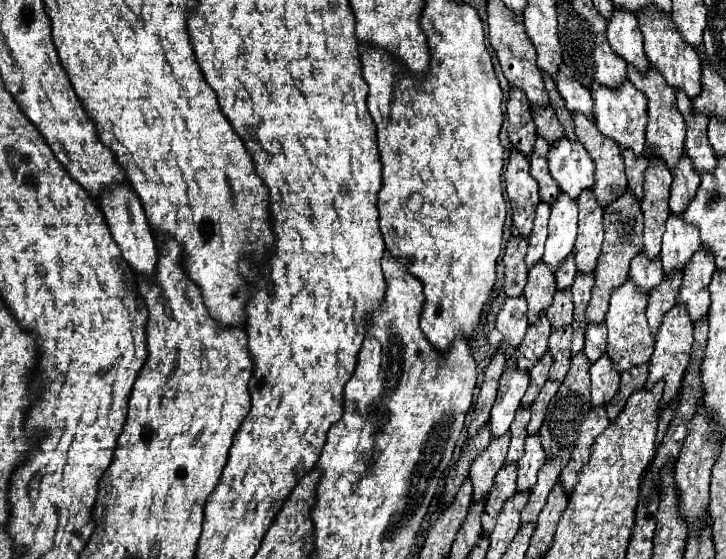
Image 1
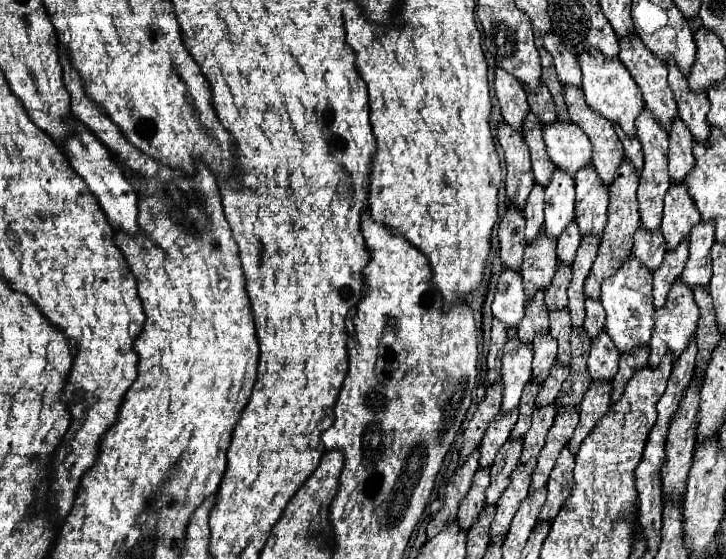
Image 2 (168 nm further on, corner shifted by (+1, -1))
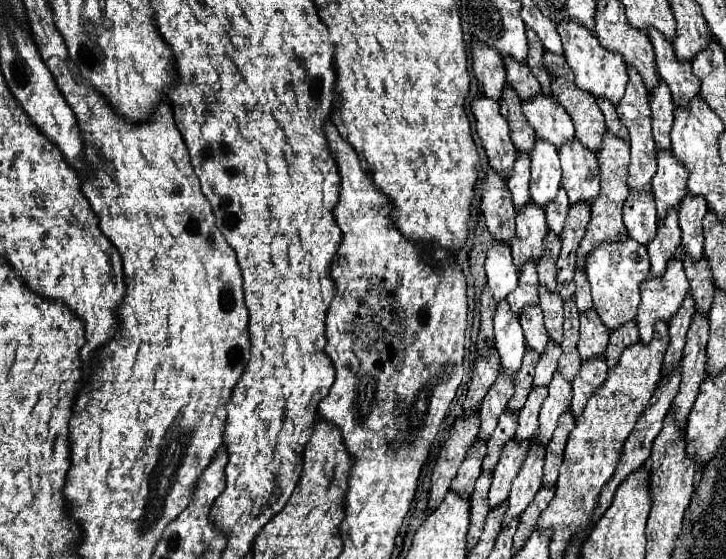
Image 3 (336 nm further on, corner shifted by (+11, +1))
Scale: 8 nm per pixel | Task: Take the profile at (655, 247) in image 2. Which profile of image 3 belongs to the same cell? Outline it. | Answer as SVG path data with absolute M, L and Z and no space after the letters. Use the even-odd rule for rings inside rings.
M629 192L623 208L623 222L629 238L639 244L649 244L657 232L657 212L653 192Z

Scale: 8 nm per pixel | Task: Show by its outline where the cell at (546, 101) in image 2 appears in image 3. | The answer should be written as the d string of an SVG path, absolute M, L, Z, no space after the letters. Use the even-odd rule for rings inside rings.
M503 58L503 62L507 70L507 82L517 90L521 100L527 100L539 92L539 82L529 72L529 66L525 62L517 62L513 58Z

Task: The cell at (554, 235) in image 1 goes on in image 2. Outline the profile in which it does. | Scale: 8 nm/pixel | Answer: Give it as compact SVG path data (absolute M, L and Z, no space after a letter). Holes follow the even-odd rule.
M555 170L545 188L545 234L557 240L575 218L575 182L569 174Z

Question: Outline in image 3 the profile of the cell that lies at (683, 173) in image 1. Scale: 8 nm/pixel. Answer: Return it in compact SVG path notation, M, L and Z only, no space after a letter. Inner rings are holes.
M659 78L659 86L651 92L651 126L657 148L671 150L671 126L673 126L675 104L671 100L669 86Z

